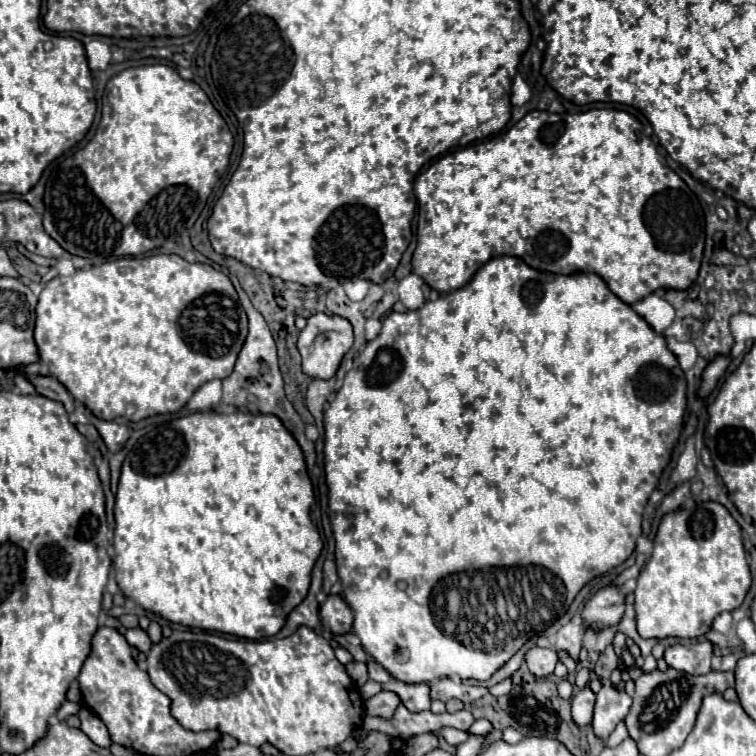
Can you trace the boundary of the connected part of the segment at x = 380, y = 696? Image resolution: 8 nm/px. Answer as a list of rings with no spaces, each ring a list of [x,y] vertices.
[[[380,691],[374,697],[364,701],[364,711],[370,717],[382,717],[382,719],[390,719],[396,711],[396,707],[400,705],[400,699],[396,693],[390,691]]]

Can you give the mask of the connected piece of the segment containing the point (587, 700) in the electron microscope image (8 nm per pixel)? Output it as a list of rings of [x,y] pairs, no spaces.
[[[590,687],[580,689],[574,697],[572,697],[572,717],[578,725],[588,725],[592,721],[594,715],[594,701],[596,701],[596,693]]]

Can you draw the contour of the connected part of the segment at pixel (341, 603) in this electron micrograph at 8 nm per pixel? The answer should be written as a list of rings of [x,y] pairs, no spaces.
[[[328,595],[328,599],[320,607],[322,625],[328,627],[334,635],[344,635],[352,629],[352,609],[340,595]]]

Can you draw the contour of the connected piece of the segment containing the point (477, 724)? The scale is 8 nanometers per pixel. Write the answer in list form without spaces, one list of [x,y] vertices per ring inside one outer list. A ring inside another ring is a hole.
[[[478,719],[468,729],[468,735],[488,735],[492,731],[492,723],[488,719]]]

